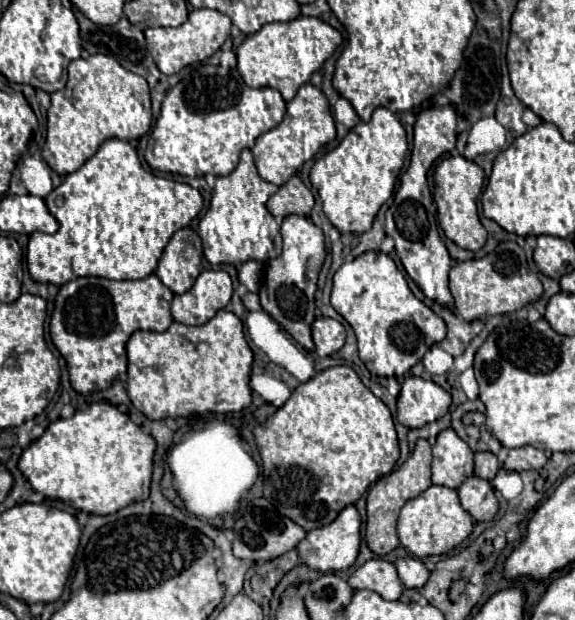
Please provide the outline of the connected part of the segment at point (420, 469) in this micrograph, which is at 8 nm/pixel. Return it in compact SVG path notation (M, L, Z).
M419 439L415 445L415 451L411 453L411 457L393 473L383 475L371 489L367 495L367 525L365 525L365 539L367 539L367 547L383 557L389 551L393 551L395 547L399 547L399 539L397 539L397 517L401 507L421 495L427 487L431 485L431 445L425 439Z

